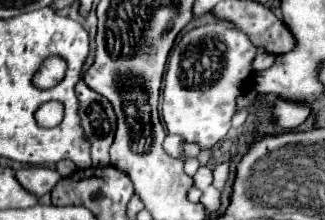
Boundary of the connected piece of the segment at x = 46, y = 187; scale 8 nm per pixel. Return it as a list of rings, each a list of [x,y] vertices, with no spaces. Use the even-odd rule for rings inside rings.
[[[28,166],[28,168],[22,168],[16,172],[16,180],[30,194],[34,194],[36,198],[42,198],[60,180],[60,174],[56,170],[50,170],[44,166]]]

